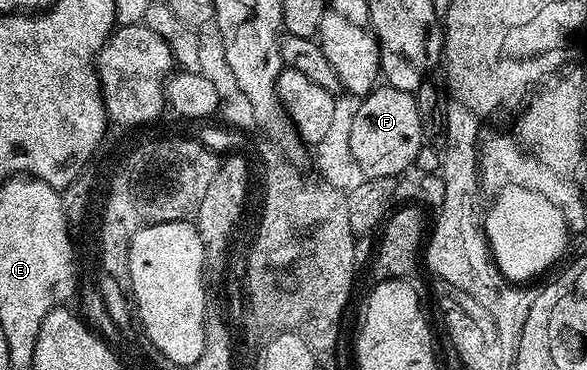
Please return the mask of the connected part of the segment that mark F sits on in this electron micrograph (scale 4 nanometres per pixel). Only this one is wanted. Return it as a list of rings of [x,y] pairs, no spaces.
[[[383,84],[381,87],[375,87],[371,93],[367,93],[357,104],[358,110],[349,136],[352,156],[356,159],[357,166],[366,179],[401,178],[401,173],[413,166],[416,155],[424,144],[417,96]]]

